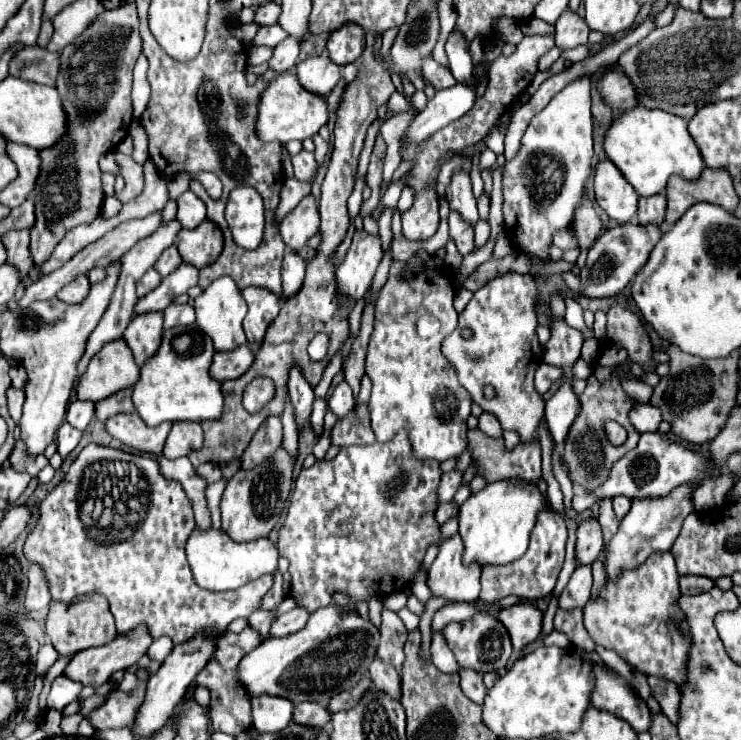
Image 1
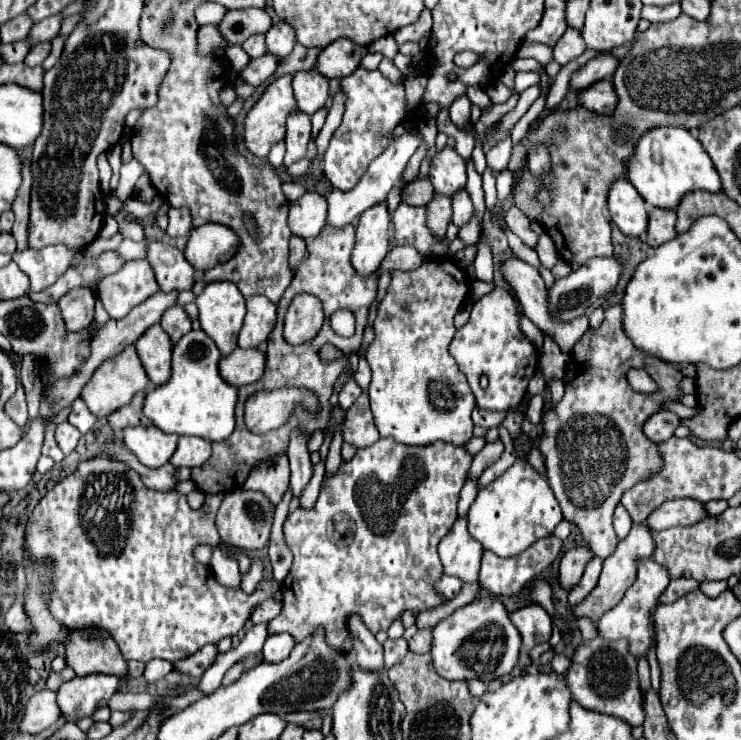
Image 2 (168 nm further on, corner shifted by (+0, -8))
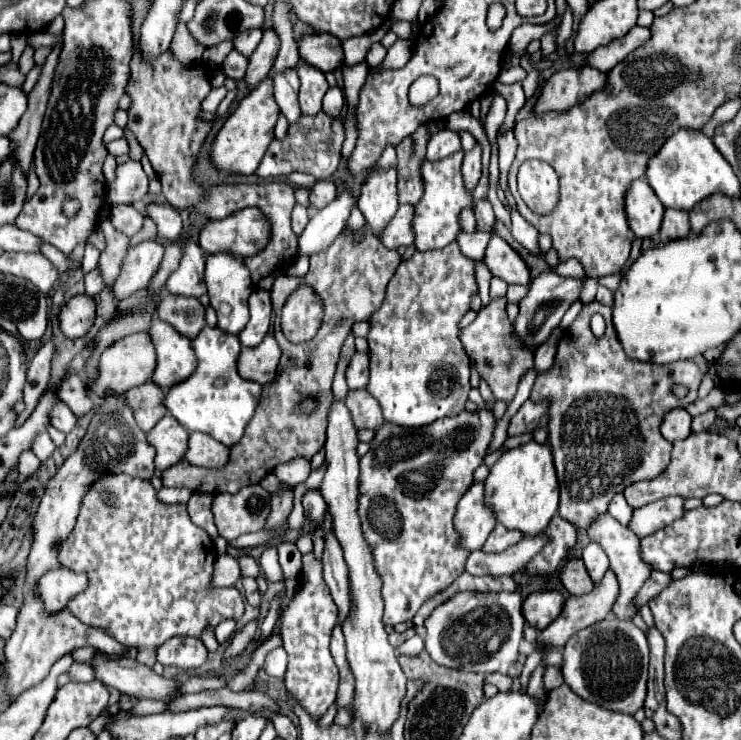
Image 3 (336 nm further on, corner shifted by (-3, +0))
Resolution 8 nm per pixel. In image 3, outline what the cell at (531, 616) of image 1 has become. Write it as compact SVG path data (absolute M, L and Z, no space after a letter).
M544 590L534 592L524 600L522 614L530 622L530 626L542 630L560 616L562 608L564 608L564 596L558 590Z

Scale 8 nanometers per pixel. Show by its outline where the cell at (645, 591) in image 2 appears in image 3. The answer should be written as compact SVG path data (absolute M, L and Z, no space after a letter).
M608 512L594 518L594 524L590 524L586 534L592 542L598 542L604 548L604 552L610 558L610 570L614 570L616 580L620 584L620 594L618 594L616 604L614 604L614 614L618 618L630 620L636 614L636 608L632 606L632 598L636 596L638 588L642 588L642 584L648 580L648 576L652 572L652 568L646 562L642 562L642 558L640 558L640 550L638 550L640 548L640 538L628 526L618 524L618 520L614 520Z

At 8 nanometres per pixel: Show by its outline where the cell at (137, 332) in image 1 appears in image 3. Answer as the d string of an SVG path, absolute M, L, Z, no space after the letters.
M154 318L154 324L150 326L150 336L158 356L152 382L168 390L174 384L186 380L198 366L198 360L190 348L190 338L174 332L170 324L164 324L158 318Z

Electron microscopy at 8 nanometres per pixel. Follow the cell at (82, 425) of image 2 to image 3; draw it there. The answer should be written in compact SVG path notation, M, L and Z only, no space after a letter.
M66 376L66 380L58 384L58 398L66 402L76 416L84 416L94 408L94 400L88 396L88 390L80 376Z

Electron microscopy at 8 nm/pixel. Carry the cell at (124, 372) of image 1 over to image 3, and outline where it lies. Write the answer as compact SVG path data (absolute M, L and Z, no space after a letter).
M148 332L130 334L124 340L118 340L116 344L112 344L100 356L100 376L90 388L96 396L102 396L106 388L112 388L116 392L128 392L132 386L140 386L146 380L150 380L154 368L156 368L156 352L154 352L150 334Z

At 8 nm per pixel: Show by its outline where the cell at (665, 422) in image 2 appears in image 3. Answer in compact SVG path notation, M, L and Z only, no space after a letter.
M674 408L672 412L666 414L660 430L666 440L674 442L674 440L684 440L686 436L690 436L692 432L690 424L692 424L692 416L684 408Z

